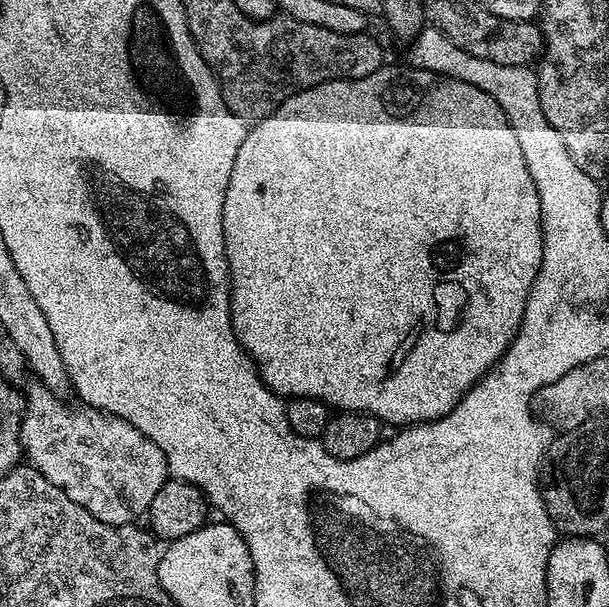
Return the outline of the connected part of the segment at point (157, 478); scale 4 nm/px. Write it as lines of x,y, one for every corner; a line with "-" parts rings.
33,383
28,395
26,391
26,402
20,420
23,458
35,467
38,473
42,473
42,477
62,489
66,497
70,497
70,501
82,505
91,515
98,517
98,521
111,527
126,527
143,520
147,516
150,501
154,501
154,493
158,493
158,489
162,489
162,485
170,478
164,451
158,449
158,445
150,441
146,433
134,429
134,425
113,415
107,415
99,407
71,407
70,404
64,403
68,401
56,395
43,383

